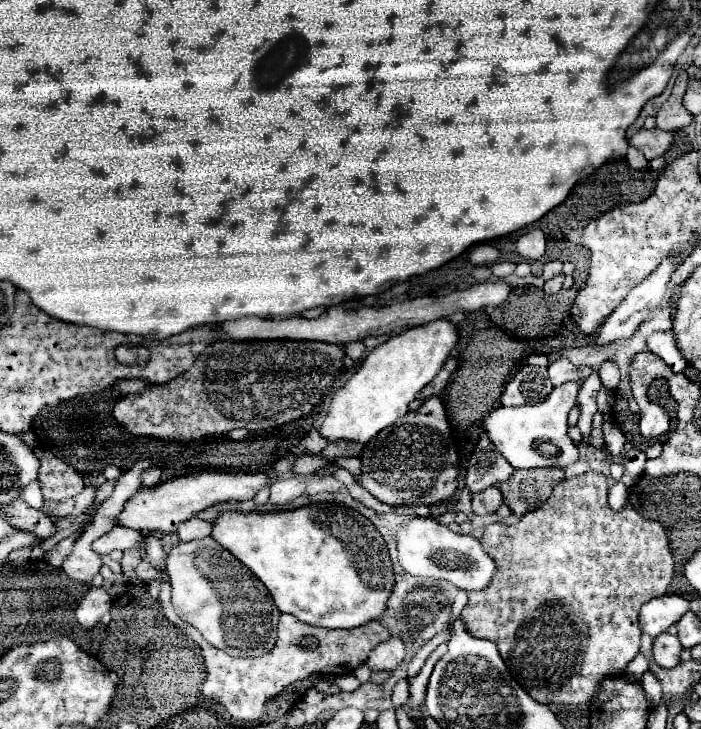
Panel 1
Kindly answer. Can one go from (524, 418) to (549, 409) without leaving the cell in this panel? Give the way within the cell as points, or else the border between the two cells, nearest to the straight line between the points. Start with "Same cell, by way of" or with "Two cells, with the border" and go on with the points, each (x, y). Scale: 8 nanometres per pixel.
Same cell, by way of (537, 417)

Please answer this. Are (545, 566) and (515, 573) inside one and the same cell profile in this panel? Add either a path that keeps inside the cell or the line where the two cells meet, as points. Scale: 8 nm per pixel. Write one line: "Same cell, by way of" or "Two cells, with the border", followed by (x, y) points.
Same cell, by way of (530, 571)

